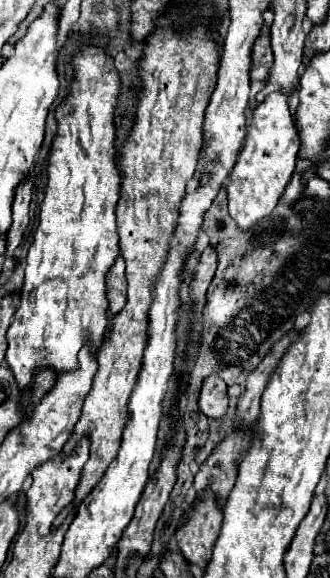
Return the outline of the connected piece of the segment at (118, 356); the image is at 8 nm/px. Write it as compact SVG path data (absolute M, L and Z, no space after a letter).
M205 24L183 34L173 30L157 30L147 38L145 56L141 60L143 92L137 102L135 126L127 144L123 146L123 186L117 204L119 248L127 262L129 282L127 304L119 314L113 316L113 330L109 330L105 346L101 346L97 352L99 372L91 392L85 398L81 420L75 424L71 438L63 446L63 454L69 456L77 448L77 442L87 438L91 442L91 458L81 474L75 500L59 514L57 522L53 522L53 530L57 530L71 512L77 512L79 502L83 502L93 486L101 482L107 466L121 448L121 434L129 420L127 404L133 386L137 384L137 374L141 372L153 290L165 266L169 242L173 238L173 230L177 228L179 206L185 198L187 182L195 176L197 158L201 152L203 114L215 86L219 64L217 42L219 34L209 30Z

